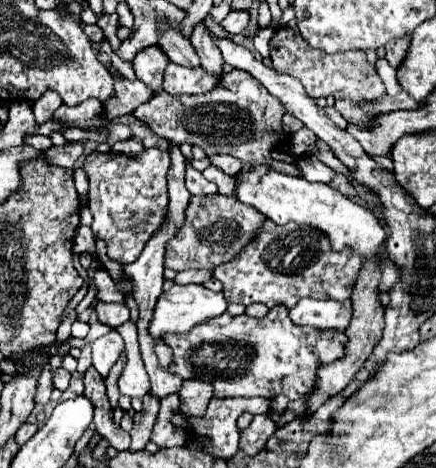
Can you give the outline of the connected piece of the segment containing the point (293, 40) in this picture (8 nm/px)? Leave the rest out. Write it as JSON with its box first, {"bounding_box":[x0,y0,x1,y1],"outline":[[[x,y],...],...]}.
{"bounding_box":[270,25,386,123],"outline":[[[288,25],[274,31],[270,39],[270,59],[276,71],[288,73],[302,81],[306,93],[314,99],[318,99],[320,95],[332,95],[336,99],[334,107],[342,113],[348,123],[368,123],[374,115],[364,113],[360,107],[366,101],[372,101],[386,93],[382,79],[378,77],[376,69],[366,61],[364,51],[346,51],[338,55],[326,55],[324,51],[320,53],[302,39],[298,29],[292,29]]]}

